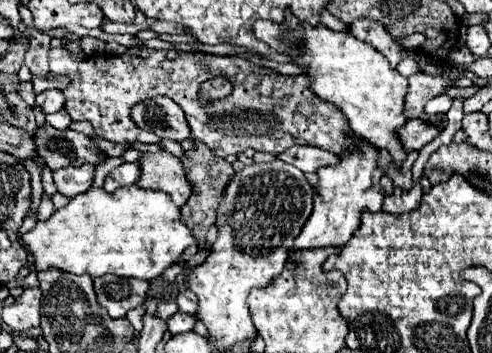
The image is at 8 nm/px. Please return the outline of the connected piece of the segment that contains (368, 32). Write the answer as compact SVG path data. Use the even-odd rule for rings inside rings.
M356 20L350 24L349 33L358 40L374 46L376 50L380 50L386 60L390 62L392 68L398 66L400 58L402 58L402 48L392 40L392 36L384 30L384 26L380 22L374 22L374 20Z

